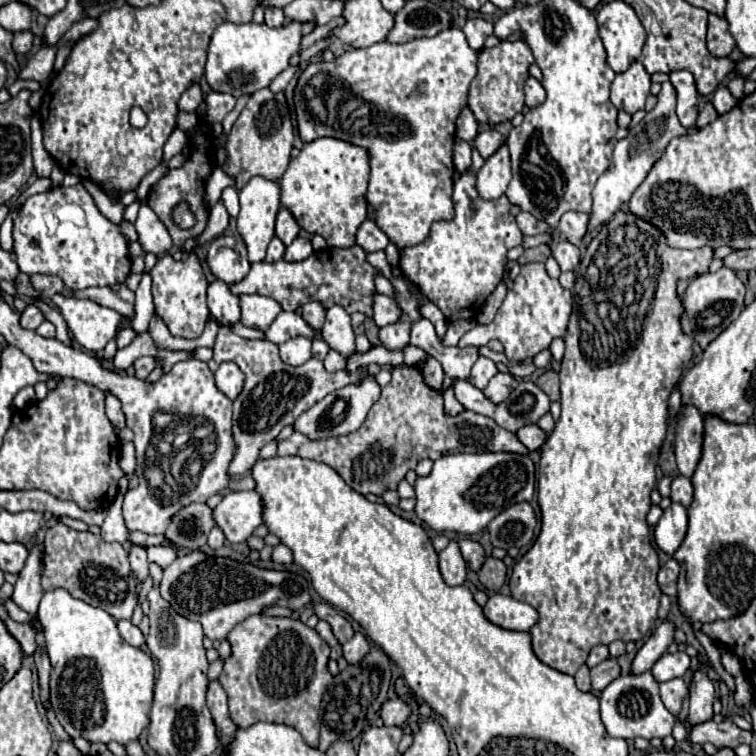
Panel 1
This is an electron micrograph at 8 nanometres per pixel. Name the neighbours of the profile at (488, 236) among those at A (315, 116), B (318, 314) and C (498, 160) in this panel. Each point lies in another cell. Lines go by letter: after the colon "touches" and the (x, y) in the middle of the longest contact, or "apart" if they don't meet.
A: touches (437, 220)
B: apart
C: touches (477, 190)

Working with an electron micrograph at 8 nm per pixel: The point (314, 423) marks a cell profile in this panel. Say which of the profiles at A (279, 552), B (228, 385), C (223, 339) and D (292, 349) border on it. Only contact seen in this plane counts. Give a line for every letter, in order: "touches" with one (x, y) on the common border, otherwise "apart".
A: apart
B: apart
C: touches (327, 394)
D: apart

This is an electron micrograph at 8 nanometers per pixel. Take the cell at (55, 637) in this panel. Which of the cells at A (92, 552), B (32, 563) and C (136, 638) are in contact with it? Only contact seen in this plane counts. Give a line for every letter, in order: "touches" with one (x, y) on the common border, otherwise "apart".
A: touches (83, 601)
B: touches (38, 625)
C: touches (123, 638)

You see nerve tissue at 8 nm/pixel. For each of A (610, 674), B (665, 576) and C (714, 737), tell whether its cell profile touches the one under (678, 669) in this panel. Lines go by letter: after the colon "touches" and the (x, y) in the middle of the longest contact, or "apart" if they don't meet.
A: apart
B: apart
C: apart

